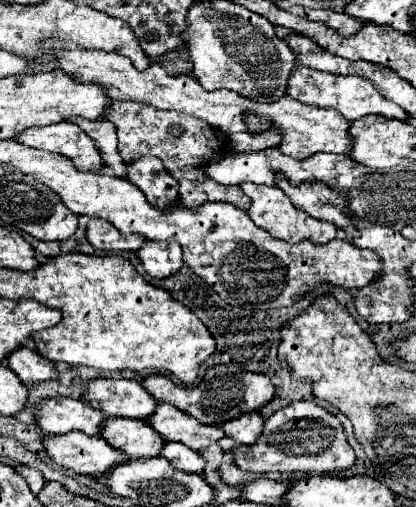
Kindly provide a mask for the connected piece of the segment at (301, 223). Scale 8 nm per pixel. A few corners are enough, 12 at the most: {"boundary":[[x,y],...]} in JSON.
{"boundary":[[243,183],[251,221],[275,239],[325,245],[337,227],[279,187]]}

